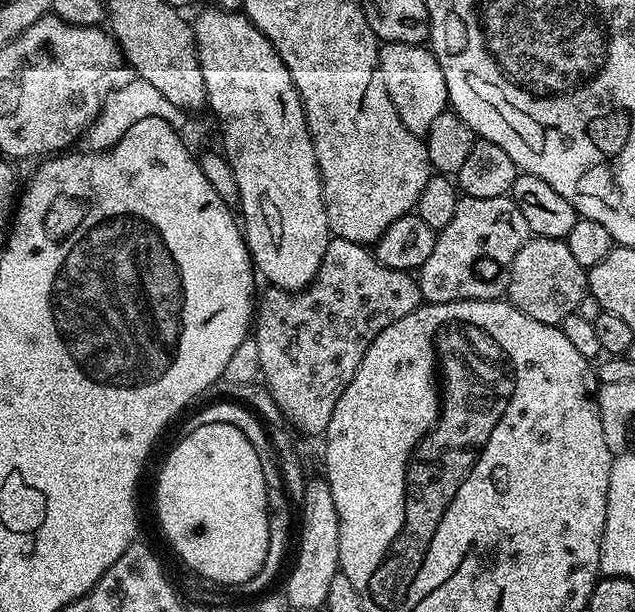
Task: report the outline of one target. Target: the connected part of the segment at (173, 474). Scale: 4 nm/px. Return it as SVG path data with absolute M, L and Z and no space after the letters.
M211 421L183 435L171 448L158 474L158 491L154 494L158 501L158 522L175 552L200 577L234 588L241 587L260 572L270 543L270 511L266 504L260 456L256 456L256 448L252 448L248 436L227 422Z

